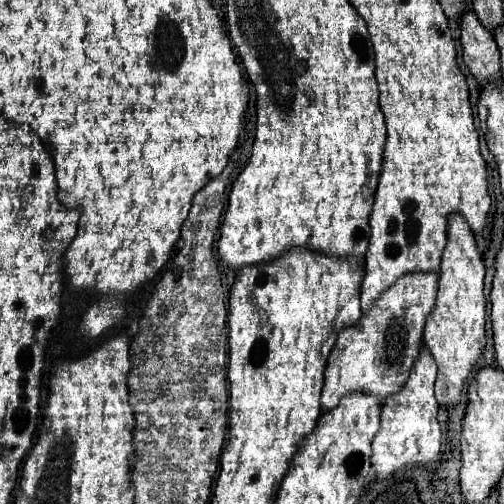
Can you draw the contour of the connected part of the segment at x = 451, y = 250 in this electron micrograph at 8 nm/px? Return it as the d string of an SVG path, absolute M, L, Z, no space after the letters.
M450 216L448 244L442 254L442 274L438 280L436 308L426 320L424 344L430 350L436 366L436 400L450 410L460 404L462 390L486 346L486 298L484 298L484 262L476 248L474 234L464 218Z

